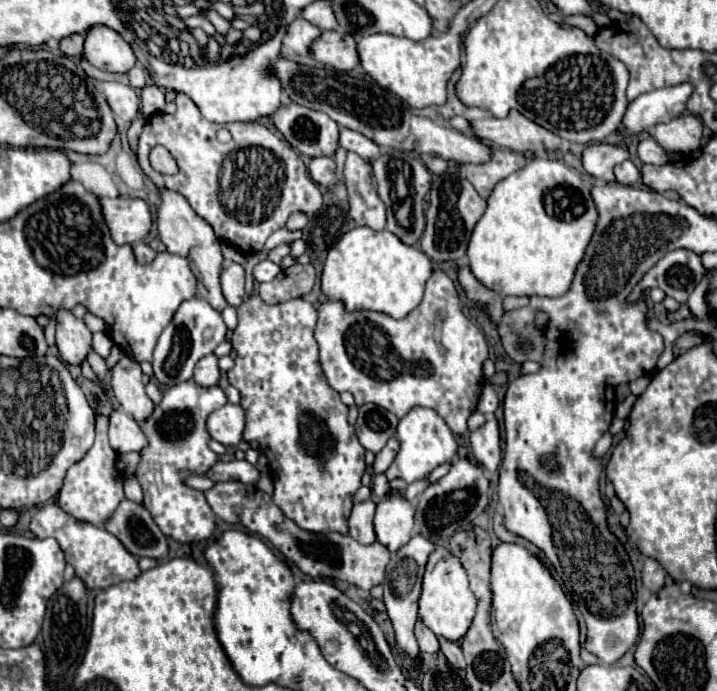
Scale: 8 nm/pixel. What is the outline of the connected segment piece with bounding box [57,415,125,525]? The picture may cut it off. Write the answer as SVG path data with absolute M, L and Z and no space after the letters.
M99 415L95 443L89 449L89 453L77 465L73 465L69 469L69 473L65 477L65 485L59 491L57 503L67 513L77 517L77 521L89 521L93 525L103 525L109 519L109 515L113 513L113 509L117 509L117 505L125 497L121 477L115 473L115 467L113 467L115 459L117 459L117 453L109 447L109 441L107 441L107 417Z

